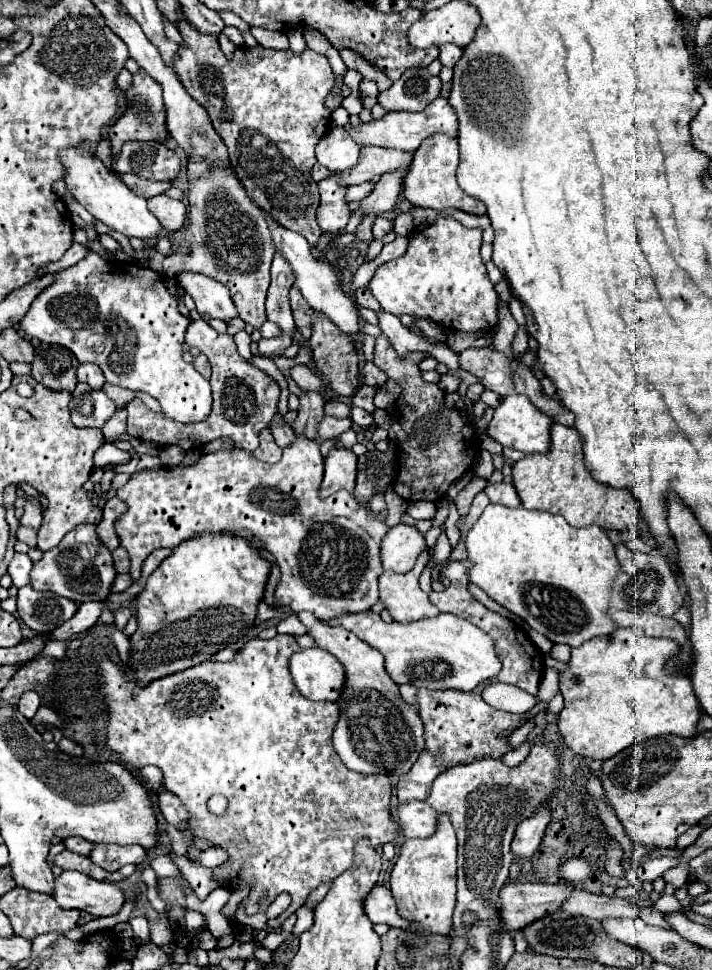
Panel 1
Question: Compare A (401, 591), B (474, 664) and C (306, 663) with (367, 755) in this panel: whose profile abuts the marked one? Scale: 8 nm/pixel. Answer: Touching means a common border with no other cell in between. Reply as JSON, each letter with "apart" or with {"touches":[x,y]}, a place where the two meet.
{"A":"apart","B":{"touches":[369,645]},"C":{"touches":[343,667]}}

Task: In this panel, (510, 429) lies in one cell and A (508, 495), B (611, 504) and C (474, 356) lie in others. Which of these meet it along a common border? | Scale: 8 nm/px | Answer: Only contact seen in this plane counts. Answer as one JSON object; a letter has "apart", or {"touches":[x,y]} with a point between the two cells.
{"A":"apart","B":{"touches":[550,444]},"C":{"touches":[508,395]}}

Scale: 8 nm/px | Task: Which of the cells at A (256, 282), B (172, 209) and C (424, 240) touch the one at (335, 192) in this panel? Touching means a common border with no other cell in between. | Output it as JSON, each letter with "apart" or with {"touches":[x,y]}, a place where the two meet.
{"A":"apart","B":"apart","C":"apart"}

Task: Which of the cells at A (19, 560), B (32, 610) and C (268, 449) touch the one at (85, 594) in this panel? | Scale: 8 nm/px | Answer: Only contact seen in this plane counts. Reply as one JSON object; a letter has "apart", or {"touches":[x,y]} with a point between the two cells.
{"A":{"touches":[29,573]},"B":{"touches":[53,593]},"C":"apart"}

